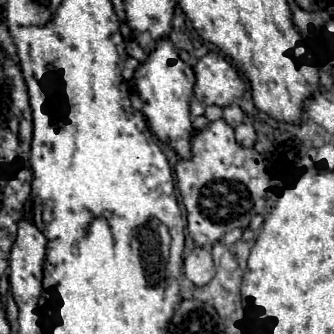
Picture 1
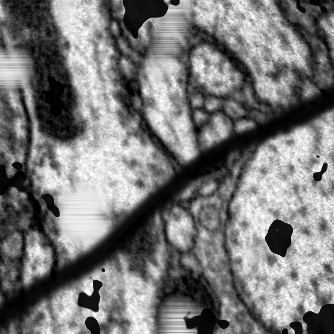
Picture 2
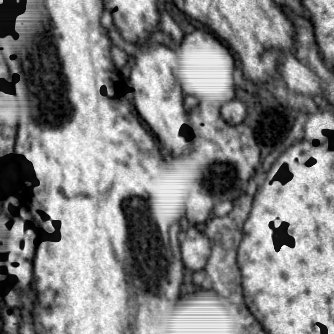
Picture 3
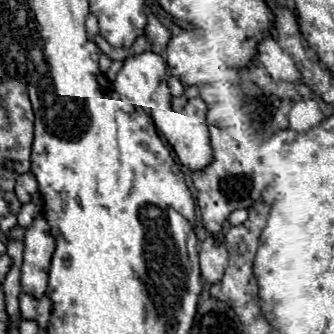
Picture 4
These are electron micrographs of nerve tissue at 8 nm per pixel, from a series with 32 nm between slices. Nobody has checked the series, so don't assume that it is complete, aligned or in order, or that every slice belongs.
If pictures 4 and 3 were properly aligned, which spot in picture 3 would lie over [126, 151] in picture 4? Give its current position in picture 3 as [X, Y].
[110, 141]

